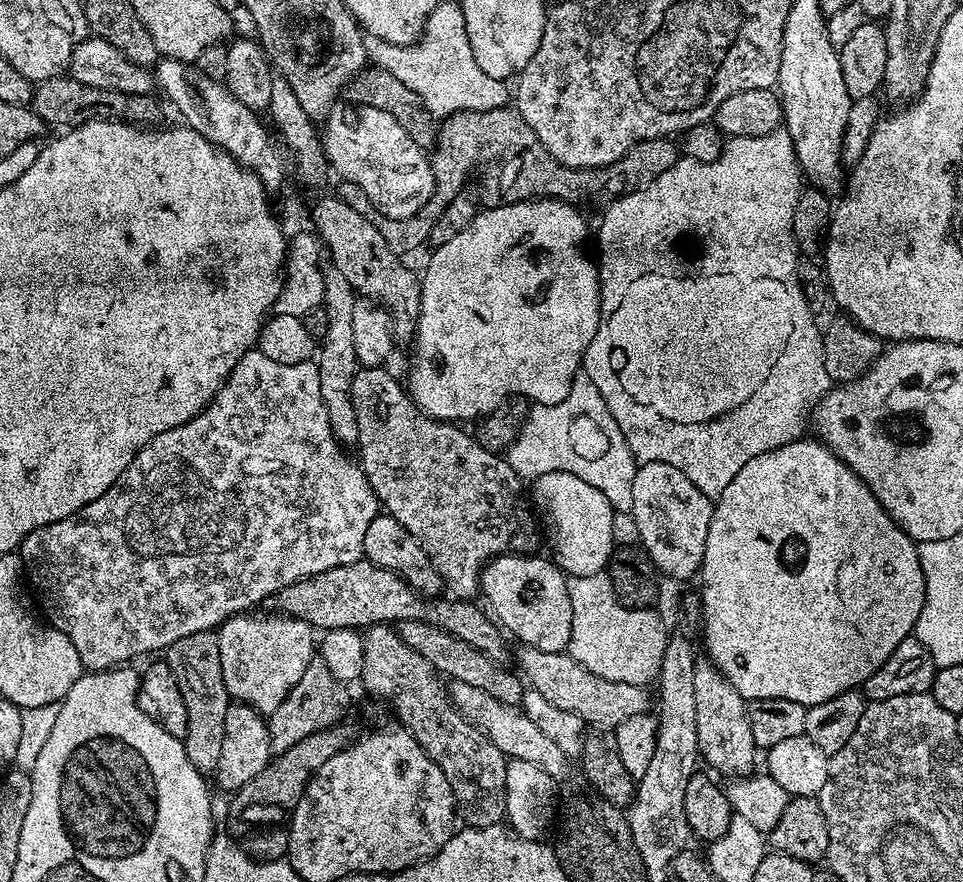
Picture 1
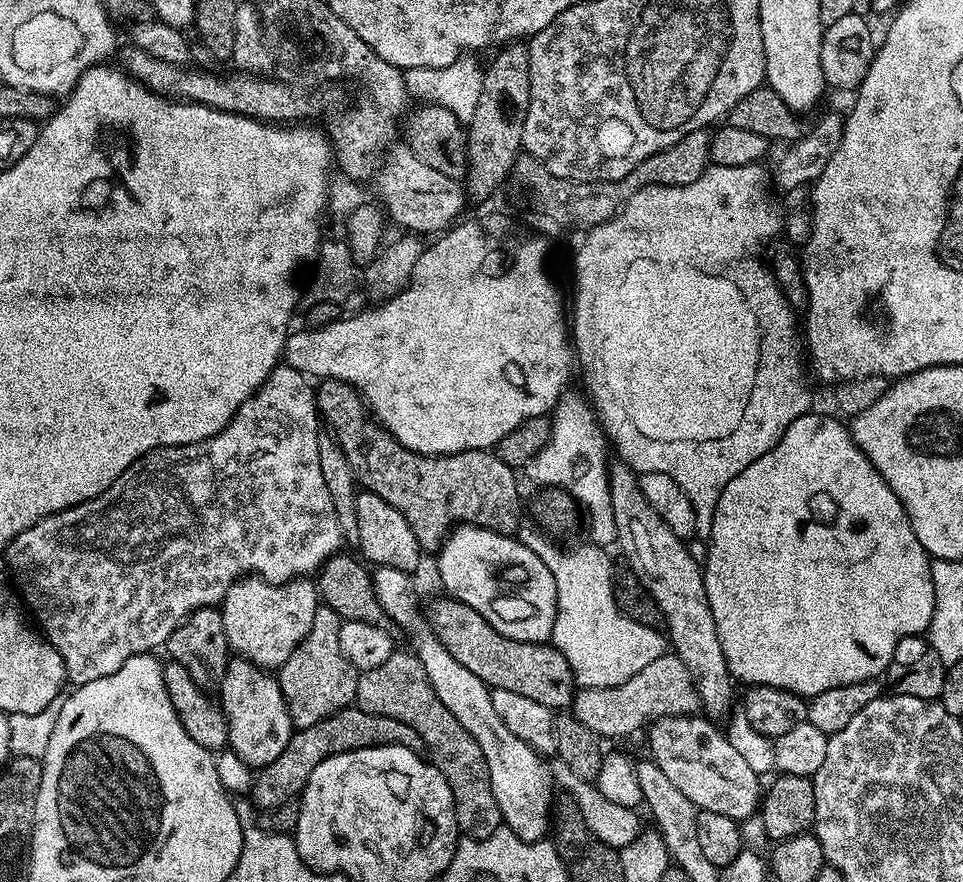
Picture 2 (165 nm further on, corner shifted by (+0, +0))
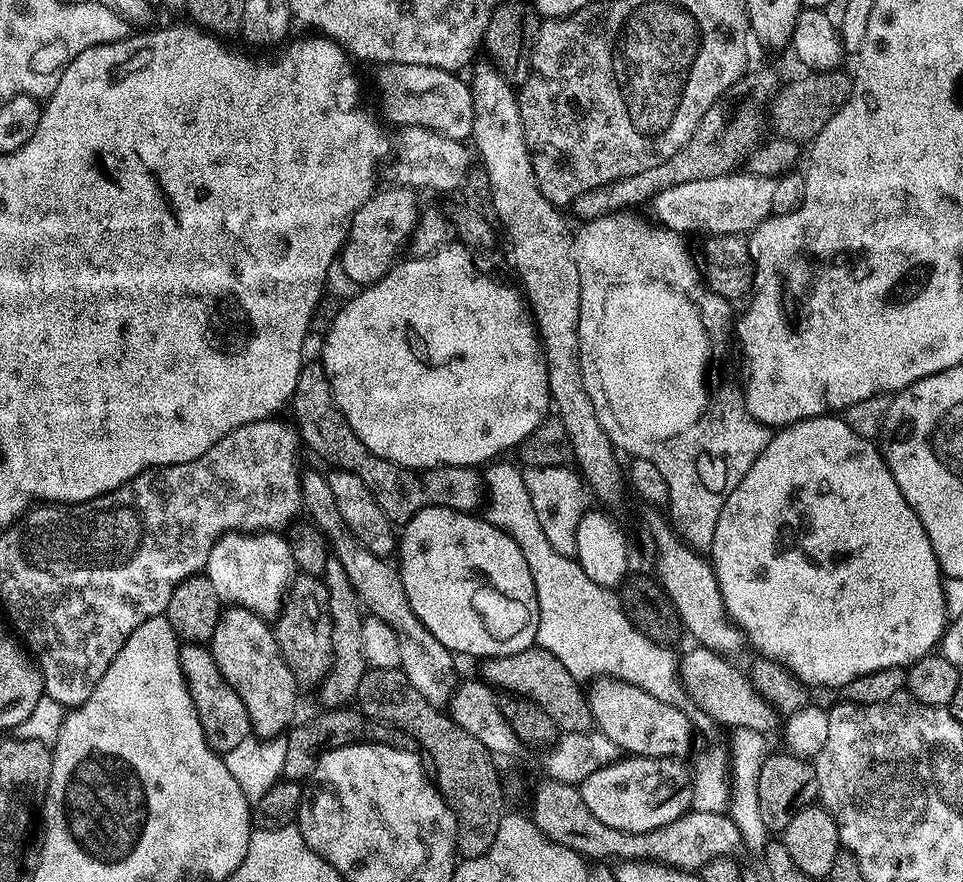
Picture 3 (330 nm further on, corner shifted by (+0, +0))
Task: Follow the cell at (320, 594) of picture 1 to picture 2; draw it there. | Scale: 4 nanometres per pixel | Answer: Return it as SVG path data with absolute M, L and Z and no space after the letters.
M443 599L427 602L426 617L433 634L462 666L490 689L511 690L513 694L534 698L534 702L542 702L542 706L553 710L571 709L572 698L578 691L576 678L566 658L551 643L535 644L506 638L498 634L478 610L470 610L461 600Z

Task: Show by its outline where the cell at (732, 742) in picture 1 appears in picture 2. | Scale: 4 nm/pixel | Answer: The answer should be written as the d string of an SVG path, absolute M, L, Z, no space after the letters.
M609 463L608 489L618 548L624 551L624 556L628 559L625 560L627 567L634 570L654 602L658 602L666 621L666 636L670 641L671 651L682 658L682 662L686 662L686 670L690 670L690 678L696 683L703 715L708 718L727 717L733 711L734 677L728 669L726 654L722 654L722 642L718 642L714 614L706 598L701 561L696 561L688 553L688 548L684 545L687 543L676 536L674 530L666 526L666 522L662 522L658 510L654 510L646 494L642 494L637 473L628 464Z

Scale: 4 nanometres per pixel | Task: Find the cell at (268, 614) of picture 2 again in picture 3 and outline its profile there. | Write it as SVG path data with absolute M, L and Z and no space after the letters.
M229 534L216 541L210 550L206 575L214 586L214 594L218 594L221 602L228 606L248 608L263 618L280 616L290 585L298 572L292 557L292 545L282 537L280 534Z

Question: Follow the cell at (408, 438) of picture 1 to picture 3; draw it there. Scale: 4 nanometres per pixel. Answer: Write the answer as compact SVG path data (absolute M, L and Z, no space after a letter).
M305 363L300 370L300 377L296 383L296 393L292 395L290 409L292 408L291 419L298 425L298 435L305 445L308 444L325 460L342 472L353 472L374 494L378 506L382 506L382 514L392 521L393 525L403 526L412 519L414 514L418 514L423 508L453 508L455 512L475 513L476 507L481 507L486 496L486 485L484 477L475 467L454 466L453 468L441 466L438 468L426 468L417 470L414 468L403 468L389 460L383 460L374 455L370 450L366 450L363 442L354 434L354 430L348 424L348 419L340 413L340 407L336 404L336 399L332 397L332 388L328 384L328 378L324 375L324 369L319 363Z

